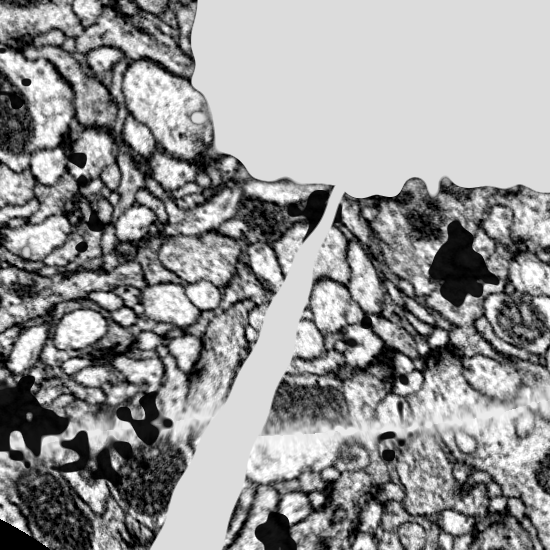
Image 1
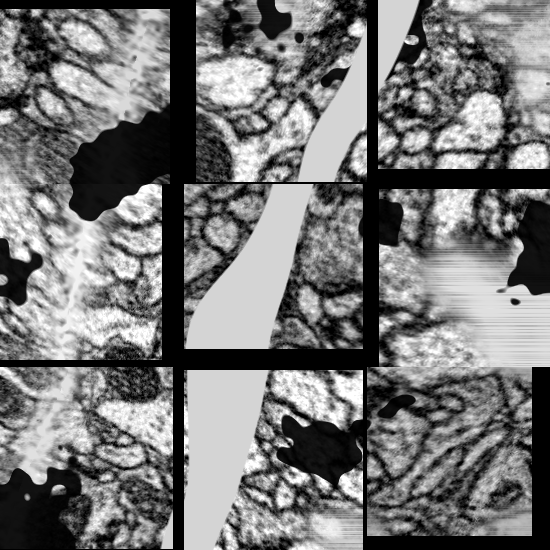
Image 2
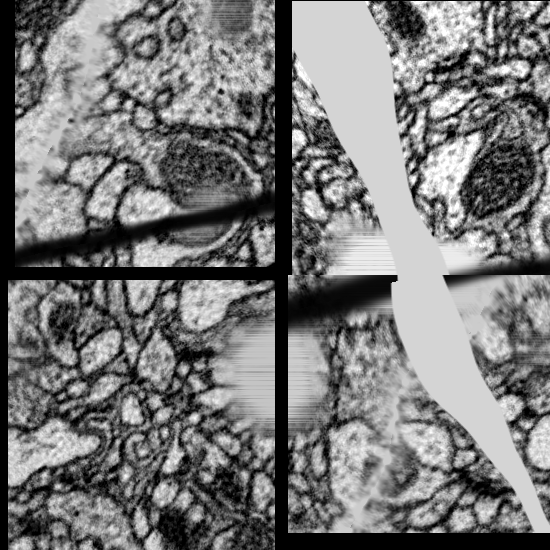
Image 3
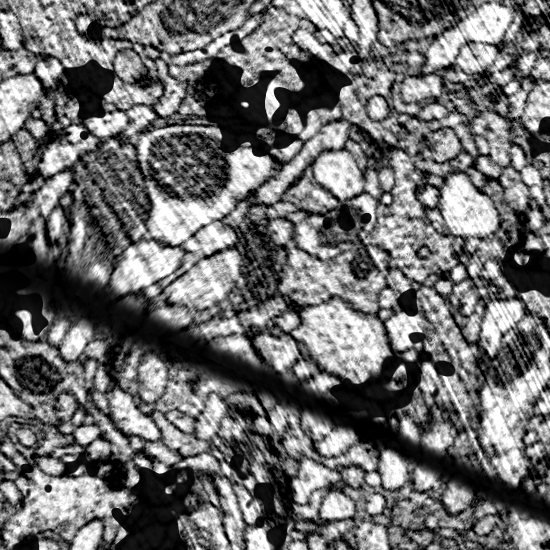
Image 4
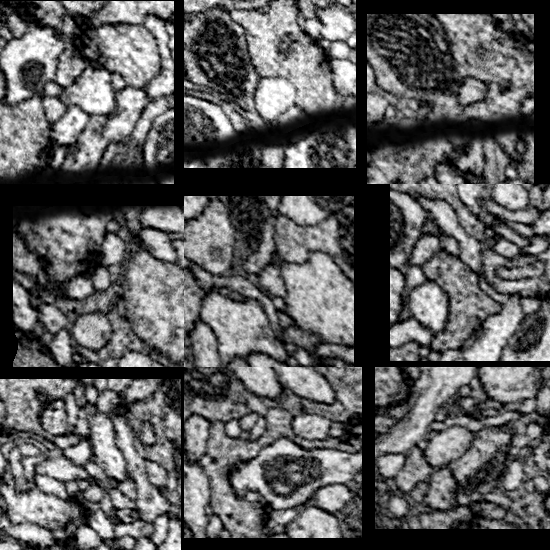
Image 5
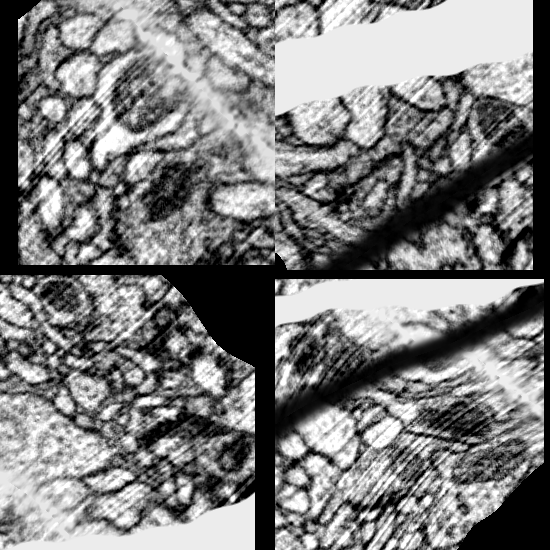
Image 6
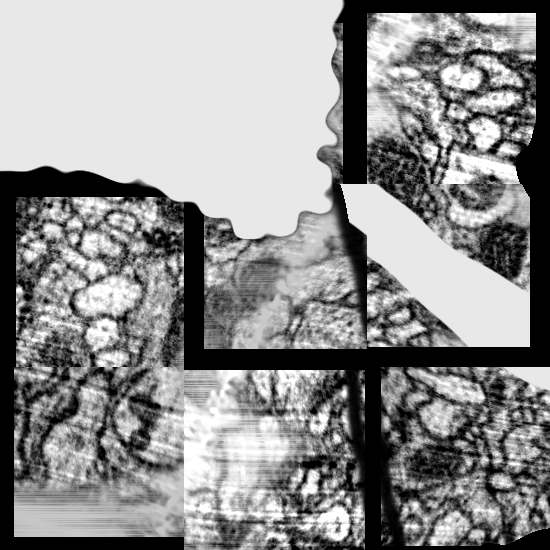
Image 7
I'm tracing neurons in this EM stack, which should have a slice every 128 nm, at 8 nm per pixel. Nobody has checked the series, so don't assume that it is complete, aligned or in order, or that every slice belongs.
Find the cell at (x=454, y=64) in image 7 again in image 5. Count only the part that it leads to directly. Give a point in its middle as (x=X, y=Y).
(x=450, y=445)

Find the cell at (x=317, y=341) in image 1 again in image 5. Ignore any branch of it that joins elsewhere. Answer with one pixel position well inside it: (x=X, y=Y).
(x=273, y=156)

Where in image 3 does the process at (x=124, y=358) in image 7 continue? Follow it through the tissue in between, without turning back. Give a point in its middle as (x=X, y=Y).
(x=155, y=362)

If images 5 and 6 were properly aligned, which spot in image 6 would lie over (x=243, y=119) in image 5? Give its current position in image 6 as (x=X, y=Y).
(x=396, y=391)

